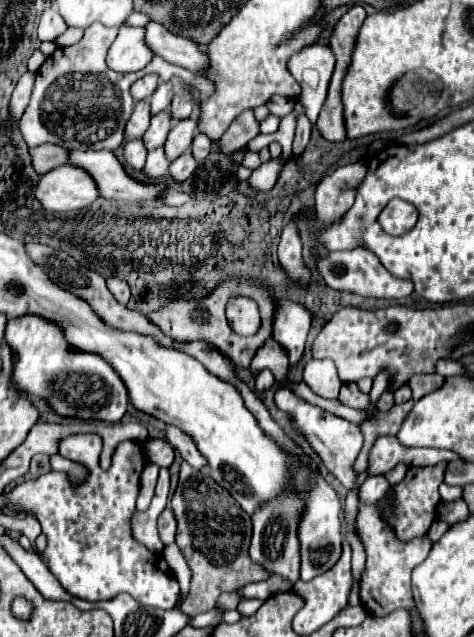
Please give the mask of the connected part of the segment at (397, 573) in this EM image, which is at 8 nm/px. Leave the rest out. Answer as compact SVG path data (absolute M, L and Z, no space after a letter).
M377 503L361 505L357 515L357 531L363 541L367 563L361 577L361 603L363 607L377 617L389 615L397 609L413 609L413 595L411 595L411 571L425 561L431 549L429 537L417 537L409 543L401 543L391 527L381 519L381 511L377 511Z

